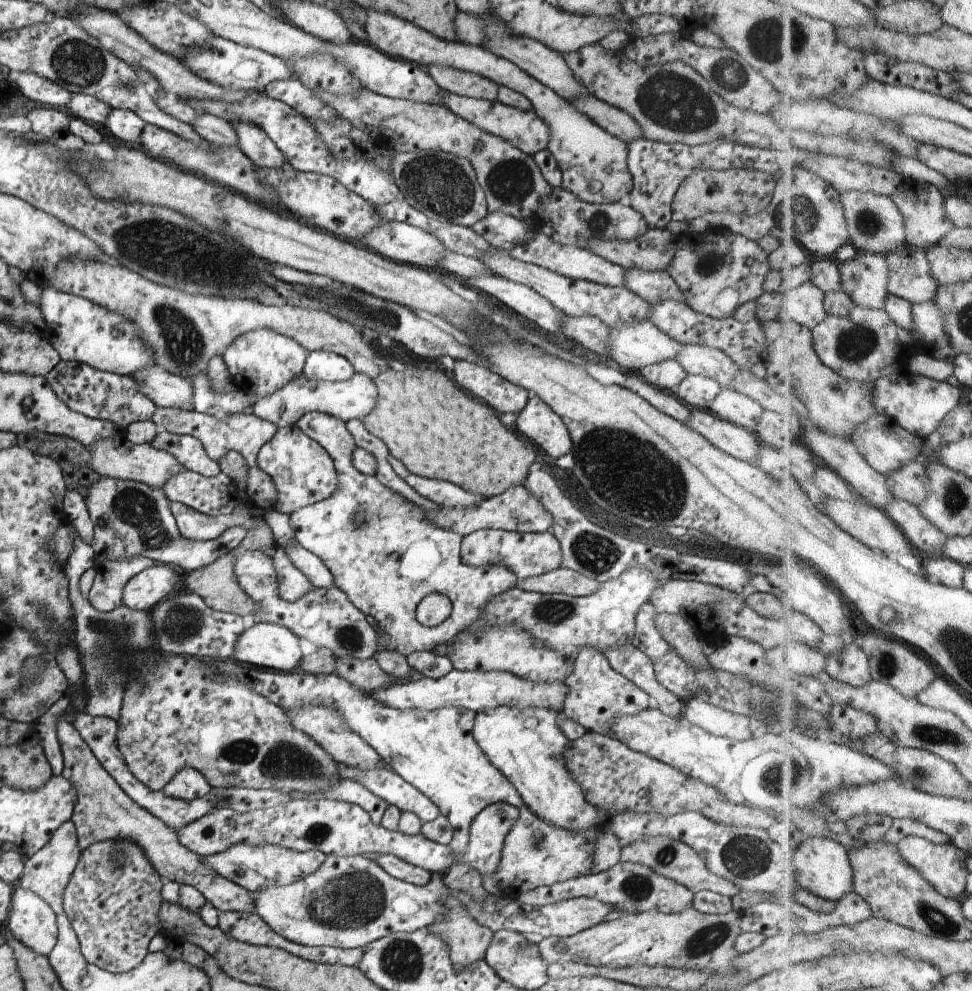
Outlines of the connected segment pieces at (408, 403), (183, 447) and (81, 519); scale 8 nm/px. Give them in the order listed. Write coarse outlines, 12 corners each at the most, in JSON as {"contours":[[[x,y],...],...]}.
{"contours":[[[442,370],[373,381],[361,421],[410,472],[485,498],[534,448]],[[162,427],[150,442],[188,471],[221,473],[198,438]],[[67,491],[63,500],[66,521],[91,546],[93,522],[85,498]]]}

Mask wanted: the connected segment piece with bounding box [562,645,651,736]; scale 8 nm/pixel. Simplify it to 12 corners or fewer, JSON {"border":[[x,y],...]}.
{"border":[[592,645],[581,648],[562,713],[609,736],[651,705]]}

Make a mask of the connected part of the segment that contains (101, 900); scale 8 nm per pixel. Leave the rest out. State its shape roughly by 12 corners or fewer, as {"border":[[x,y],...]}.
{"border":[[128,839],[91,844],[63,909],[86,962],[136,968],[164,880]]}

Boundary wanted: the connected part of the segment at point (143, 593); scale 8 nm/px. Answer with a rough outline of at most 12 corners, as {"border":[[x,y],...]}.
{"border":[[155,563],[126,583],[123,604],[150,611],[175,591],[172,568]]}

